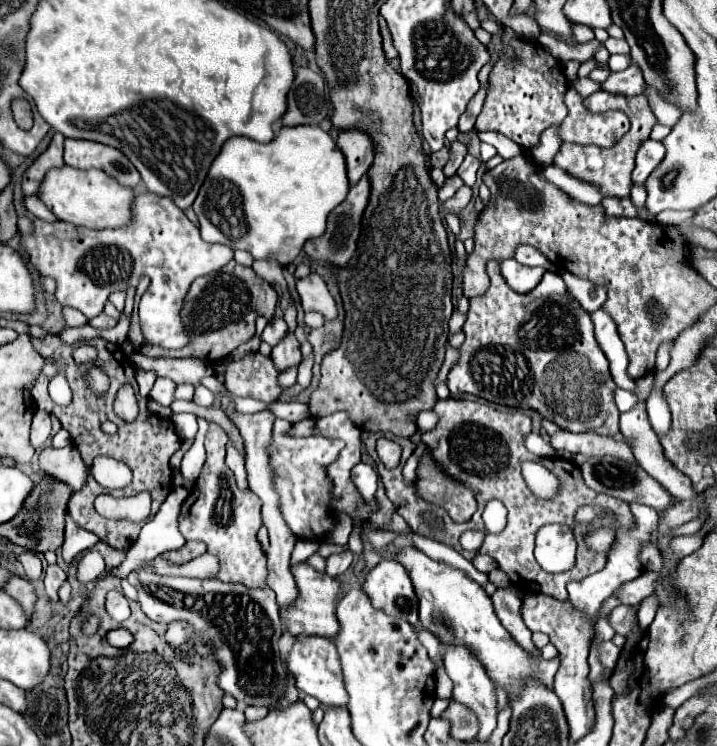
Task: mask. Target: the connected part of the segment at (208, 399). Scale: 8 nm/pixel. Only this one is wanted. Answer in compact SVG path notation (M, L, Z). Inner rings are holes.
M198 386L196 388L196 394L194 394L194 402L198 406L212 406L216 402L216 396L212 390L208 390L206 386Z

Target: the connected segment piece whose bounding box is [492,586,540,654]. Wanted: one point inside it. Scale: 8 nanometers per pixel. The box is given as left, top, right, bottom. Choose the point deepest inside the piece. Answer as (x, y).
(507, 604)

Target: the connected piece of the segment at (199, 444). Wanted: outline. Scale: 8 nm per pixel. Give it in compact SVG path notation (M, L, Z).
M198 418L198 432L196 432L194 444L182 458L182 476L190 482L188 488L192 488L194 480L200 474L202 464L206 460L206 454L204 454L204 434L206 434L206 430L208 430L208 422L204 418Z

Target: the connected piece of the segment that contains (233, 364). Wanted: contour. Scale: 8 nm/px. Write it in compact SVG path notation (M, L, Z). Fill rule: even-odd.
M260 352L256 354L248 354L242 360L228 360L226 364L226 388L234 394L234 396L248 396L248 398L256 398L262 400L266 404L276 402L280 398L280 394L284 392L278 382L278 370L274 370L274 364L270 358L264 358Z

